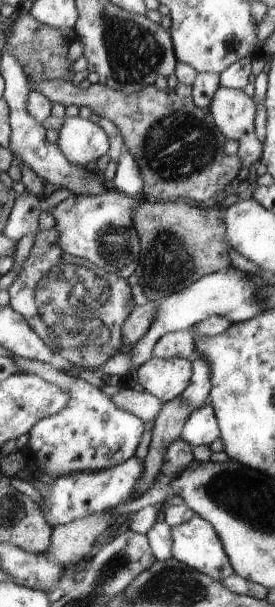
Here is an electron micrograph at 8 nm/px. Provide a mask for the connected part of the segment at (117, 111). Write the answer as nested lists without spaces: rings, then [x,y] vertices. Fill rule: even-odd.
[[[47,79],[44,81],[29,81],[31,91],[40,92],[52,103],[61,103],[65,106],[88,106],[99,117],[107,117],[119,129],[124,138],[125,148],[135,157],[140,168],[144,185],[143,197],[153,201],[176,201],[177,198],[187,198],[195,202],[207,202],[215,198],[225,197],[225,188],[235,180],[241,170],[239,155],[225,154],[225,135],[214,123],[214,117],[204,108],[194,103],[193,96],[182,97],[174,89],[161,89],[147,85],[134,93],[122,93],[110,89],[107,85],[97,83],[94,85],[75,85],[63,79]]]

